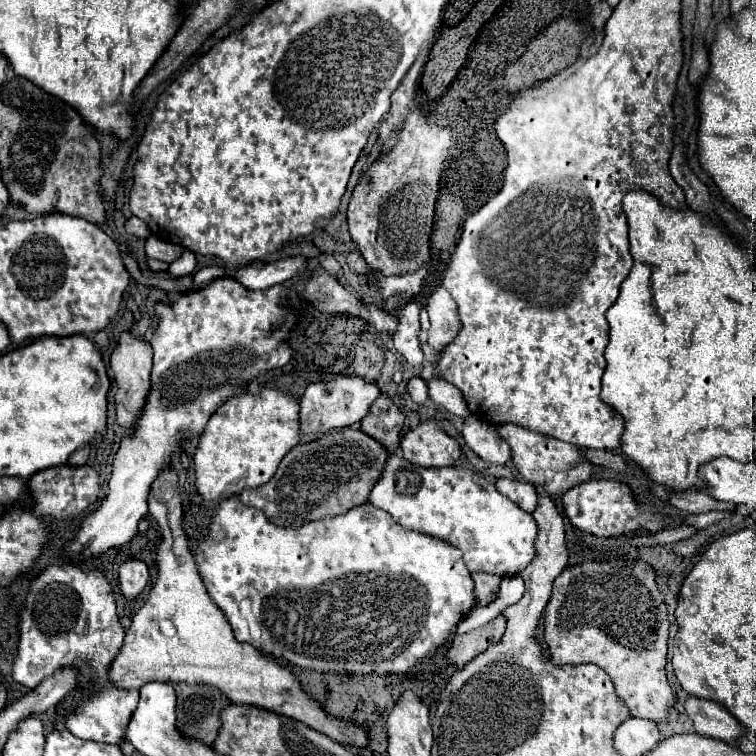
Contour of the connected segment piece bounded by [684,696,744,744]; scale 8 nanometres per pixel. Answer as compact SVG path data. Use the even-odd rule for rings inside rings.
M690 696L684 708L694 722L694 730L702 736L734 744L740 740L740 734L744 734L740 722L736 722L732 714L728 714L728 710L718 702Z

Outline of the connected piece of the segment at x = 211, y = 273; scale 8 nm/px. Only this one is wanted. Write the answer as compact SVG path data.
M207 266L199 270L193 278L193 289L200 289L205 287L211 281L222 277L224 269L216 266Z

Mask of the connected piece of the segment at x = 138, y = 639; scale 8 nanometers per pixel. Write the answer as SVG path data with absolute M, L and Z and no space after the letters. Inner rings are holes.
M170 464L152 482L148 496L150 516L158 522L162 540L156 550L158 578L152 586L146 604L132 616L132 624L126 630L124 644L108 668L108 678L114 688L140 688L146 682L188 682L210 684L224 690L236 704L262 706L262 710L294 718L312 730L326 734L328 738L354 746L368 746L368 728L354 720L330 716L322 706L310 698L296 676L280 666L274 658L264 656L252 644L240 644L222 614L212 602L196 570L194 556L188 550L188 538L182 530L182 502L178 488L178 472Z

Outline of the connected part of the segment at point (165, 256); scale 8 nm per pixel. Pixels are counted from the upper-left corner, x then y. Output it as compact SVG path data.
M150 236L144 244L144 252L148 258L156 258L156 260L164 260L164 262L174 262L176 258L180 258L182 248L164 240L158 240L154 236Z

